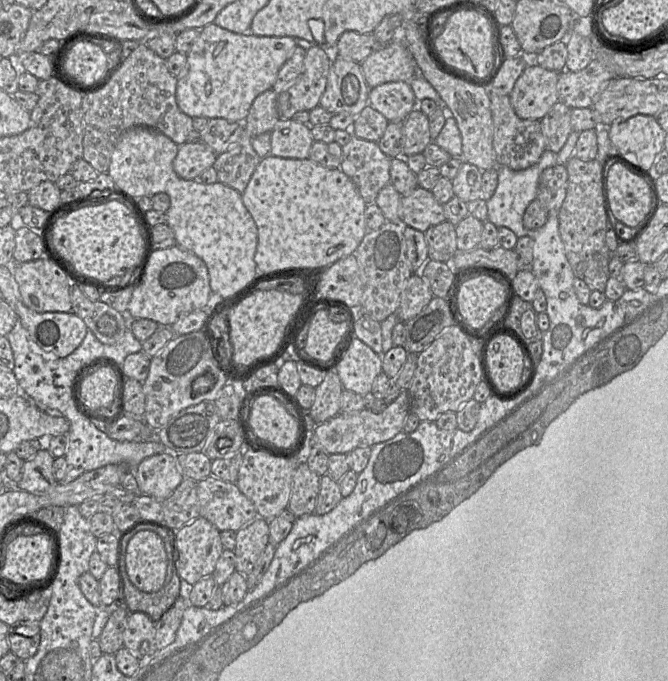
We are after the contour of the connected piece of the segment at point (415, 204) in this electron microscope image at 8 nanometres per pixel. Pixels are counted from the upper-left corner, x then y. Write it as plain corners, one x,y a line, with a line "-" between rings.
417,187
411,194
401,197
399,222
425,232
432,226
446,221
443,205
430,190

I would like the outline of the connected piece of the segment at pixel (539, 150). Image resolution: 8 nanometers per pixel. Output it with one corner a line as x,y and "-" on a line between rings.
490,94
490,109
493,120
493,148
496,155
496,167
507,166
518,171
537,163
546,150
546,140
540,121
520,118
513,110
508,95

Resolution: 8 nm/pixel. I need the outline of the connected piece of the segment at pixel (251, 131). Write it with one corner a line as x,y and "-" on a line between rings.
269,89
254,99
243,122
243,127
251,138
271,132
280,120
277,97
278,94

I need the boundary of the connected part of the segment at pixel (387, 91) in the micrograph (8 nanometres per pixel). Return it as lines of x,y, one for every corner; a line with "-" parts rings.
397,81
371,88
369,105
389,122
403,122
418,102
409,82

